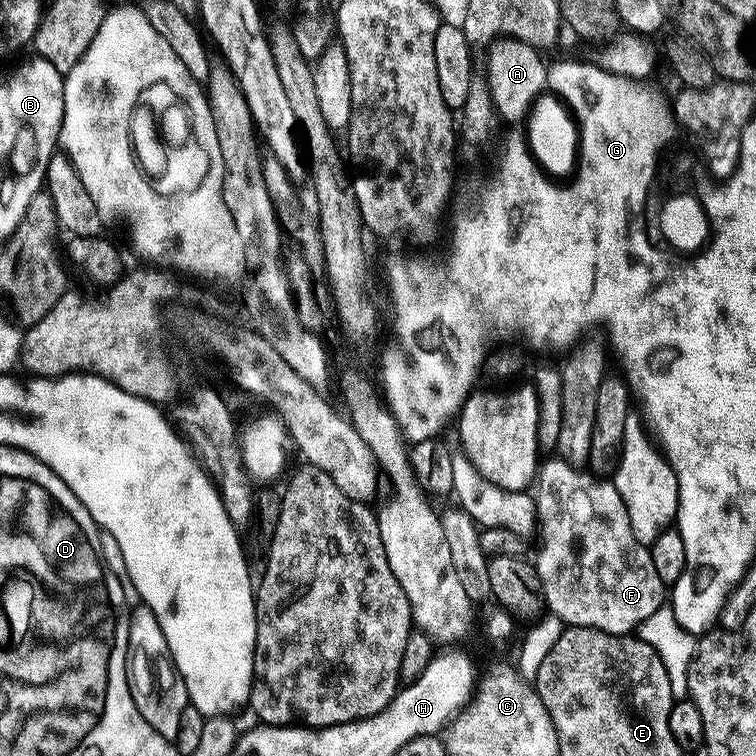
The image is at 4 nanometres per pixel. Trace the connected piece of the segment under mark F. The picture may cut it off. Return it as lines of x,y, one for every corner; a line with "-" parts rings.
559,458
547,460
550,461
539,469
538,490
534,494
542,536
544,532
542,548
534,563
543,583
545,607
566,626
597,628
618,637
631,633
666,600
666,585
654,570
649,545
634,538
634,530
630,530
630,514
626,514
626,506
615,483
595,480
588,470
571,468

